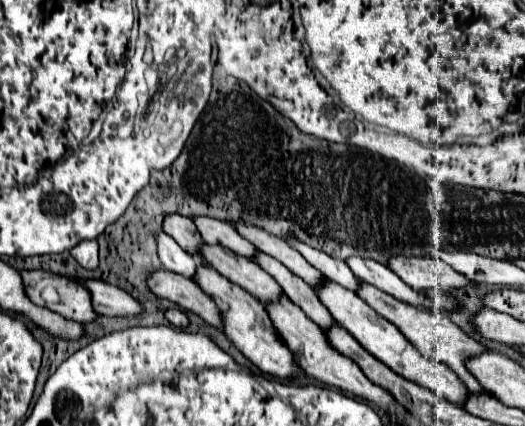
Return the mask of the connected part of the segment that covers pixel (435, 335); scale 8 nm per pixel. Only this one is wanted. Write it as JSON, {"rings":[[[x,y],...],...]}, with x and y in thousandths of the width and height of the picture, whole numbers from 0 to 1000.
{"rings":[[[690,664],[686,678],[682,678],[682,692],[712,725],[720,725],[720,735],[728,744],[735,744],[739,754],[747,754],[750,763],[758,763],[758,772],[773,786],[773,796],[796,815],[796,824],[804,833],[811,833],[815,843],[823,847],[846,847],[857,857],[857,866],[888,899],[888,908],[899,918],[899,923],[926,923],[926,913],[918,913],[907,894],[907,885],[888,866],[888,847],[910,829],[922,829],[922,824],[933,824],[930,815],[922,815],[918,805],[910,805],[907,796],[899,796],[891,782],[884,782],[872,763],[861,758],[857,744],[842,739],[842,735],[827,735],[827,730],[808,730],[808,725],[796,725],[789,716],[777,716],[777,711],[766,711],[758,707],[754,697],[747,692],[735,692],[731,683],[716,678],[712,669],[701,669],[701,664]]]}

